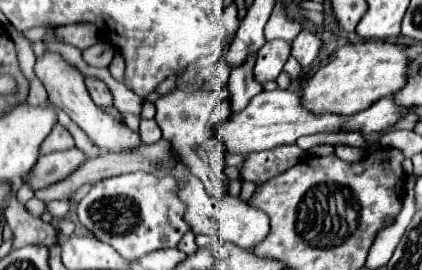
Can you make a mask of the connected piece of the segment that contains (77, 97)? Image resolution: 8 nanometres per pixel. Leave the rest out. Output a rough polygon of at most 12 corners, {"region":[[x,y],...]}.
{"region":[[58,52],[36,58],[50,102],[102,152],[140,146],[140,136],[102,112],[82,72]]}

